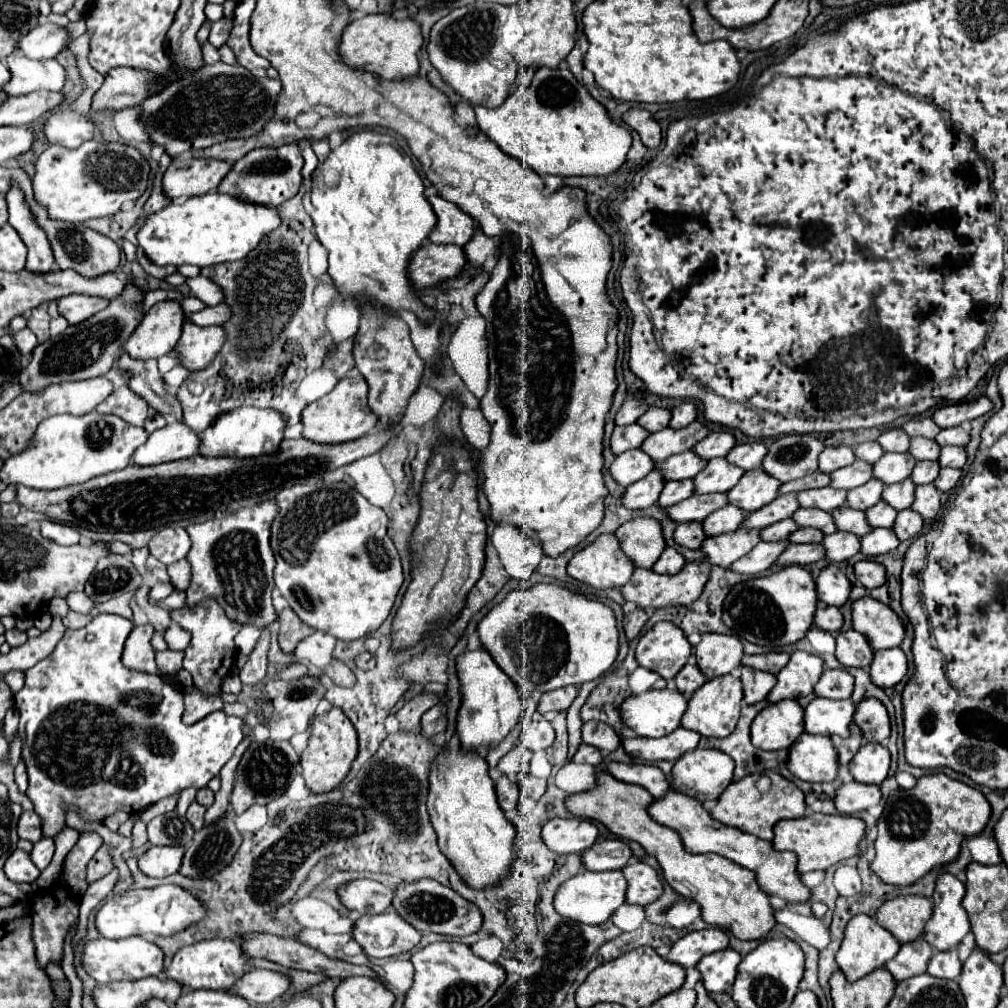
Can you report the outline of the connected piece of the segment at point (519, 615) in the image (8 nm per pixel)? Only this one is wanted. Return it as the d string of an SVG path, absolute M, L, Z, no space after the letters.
M536 584L510 592L478 624L482 646L516 682L522 698L534 690L550 692L568 684L584 684L602 676L618 656L614 612L556 584Z

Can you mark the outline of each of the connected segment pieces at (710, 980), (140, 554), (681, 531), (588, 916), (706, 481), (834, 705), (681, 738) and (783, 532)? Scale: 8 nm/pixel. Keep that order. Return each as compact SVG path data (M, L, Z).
M732 948L714 952L714 954L708 954L706 958L702 958L702 962L698 964L698 970L702 972L702 982L704 982L706 990L708 992L724 992L722 988L730 990L734 984L736 968L738 968L740 960L742 960L742 956Z
M140 548L140 550L134 550L132 552L132 562L134 562L134 566L136 566L136 570L138 572L142 572L144 576L148 574L148 570L146 570L146 558L148 558L148 548Z
M700 522L680 524L674 530L674 542L680 544L680 546L684 546L684 548L690 548L690 550L698 550L704 538L706 536L704 536L704 530L702 530Z
M582 870L580 874L566 880L558 888L556 898L554 898L554 906L556 906L558 914L572 918L576 922L602 924L616 912L618 906L624 904L624 894L626 894L626 878L622 872L618 872L618 870L612 870L612 872Z
M714 458L706 464L706 470L694 476L696 494L716 494L716 492L728 492L740 478L742 468L732 466L726 462L726 458Z
M814 698L806 708L806 732L810 734L824 734L832 736L838 734L842 738L850 736L850 722L854 716L854 702L852 700L826 700Z
M678 728L662 738L632 738L632 746L626 746L626 752L642 762L650 760L678 760L686 752L692 752L698 746L700 734Z
M792 518L788 520L782 520L778 524L772 524L764 530L760 530L760 540L766 540L766 542L780 542L780 540L788 540L788 536L798 530L798 526L794 524Z

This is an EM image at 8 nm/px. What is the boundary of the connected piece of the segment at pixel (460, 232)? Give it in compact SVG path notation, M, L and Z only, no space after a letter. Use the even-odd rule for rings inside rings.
M430 196L428 202L432 204L432 208L438 216L438 224L430 232L428 240L432 244L464 246L474 234L474 226L476 226L474 218L470 218L458 206L454 206L452 202L448 202L440 196Z

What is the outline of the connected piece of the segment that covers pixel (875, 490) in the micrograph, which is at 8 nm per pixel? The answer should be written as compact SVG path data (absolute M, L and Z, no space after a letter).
M872 478L864 486L858 486L858 488L854 488L854 490L848 492L846 506L864 512L864 510L868 510L870 506L874 506L880 500L882 490L884 490L884 484L880 480L876 480L876 478Z

